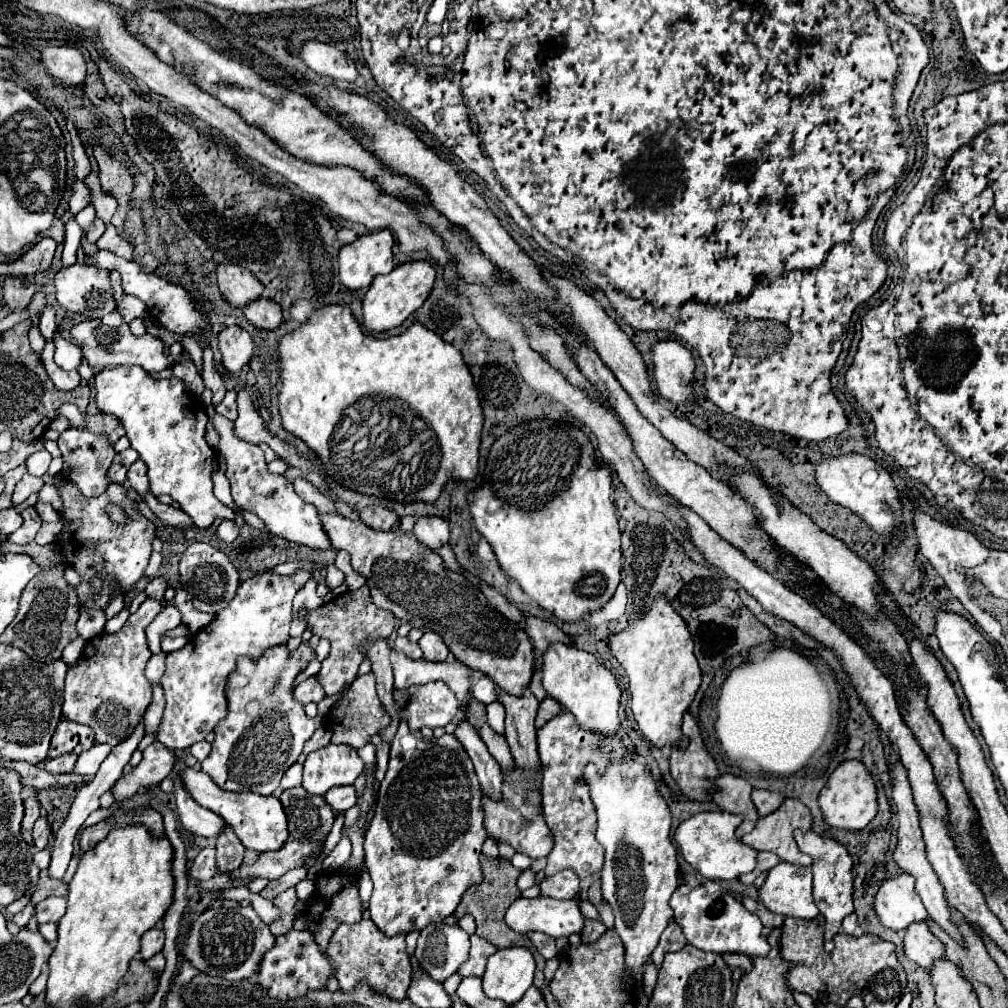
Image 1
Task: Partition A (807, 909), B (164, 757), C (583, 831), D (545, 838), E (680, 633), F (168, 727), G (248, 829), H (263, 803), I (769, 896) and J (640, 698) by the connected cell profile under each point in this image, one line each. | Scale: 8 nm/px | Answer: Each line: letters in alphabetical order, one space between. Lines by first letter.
A I
B
C
D
E J
F
G H

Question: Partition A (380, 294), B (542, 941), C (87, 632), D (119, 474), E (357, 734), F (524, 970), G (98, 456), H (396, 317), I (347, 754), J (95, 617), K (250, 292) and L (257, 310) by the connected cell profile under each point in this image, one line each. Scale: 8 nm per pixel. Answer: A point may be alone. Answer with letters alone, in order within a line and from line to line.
A H
B
C J
D
E
F
G
I
K
L

